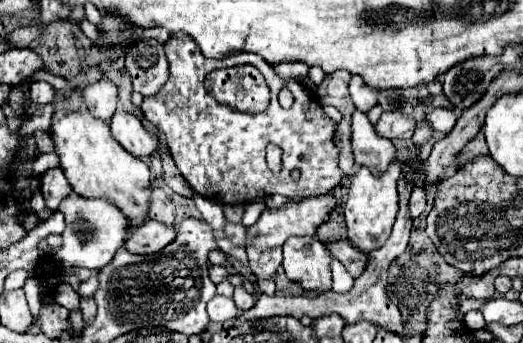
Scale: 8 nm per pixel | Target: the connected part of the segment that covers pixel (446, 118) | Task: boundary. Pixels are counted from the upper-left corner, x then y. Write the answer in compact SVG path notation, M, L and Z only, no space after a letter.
M435 109L429 115L429 123L439 133L449 133L453 129L455 121L457 121L457 115L455 115L455 111L449 111L449 109Z

